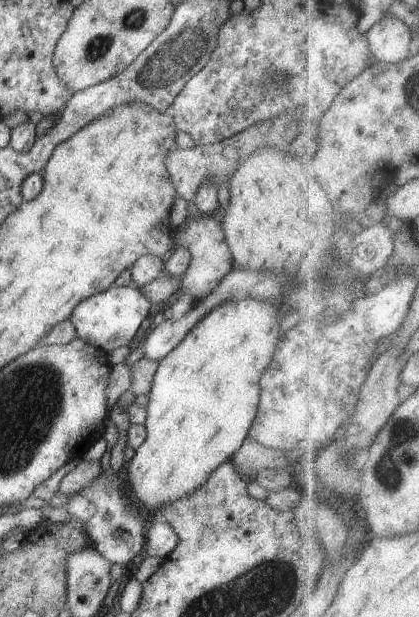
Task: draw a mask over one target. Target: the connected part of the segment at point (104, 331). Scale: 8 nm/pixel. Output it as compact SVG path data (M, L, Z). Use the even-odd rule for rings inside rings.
M113 283L105 291L81 300L68 321L73 323L77 337L109 353L113 349L129 345L141 323L149 316L151 305L145 294L135 285L119 286Z

